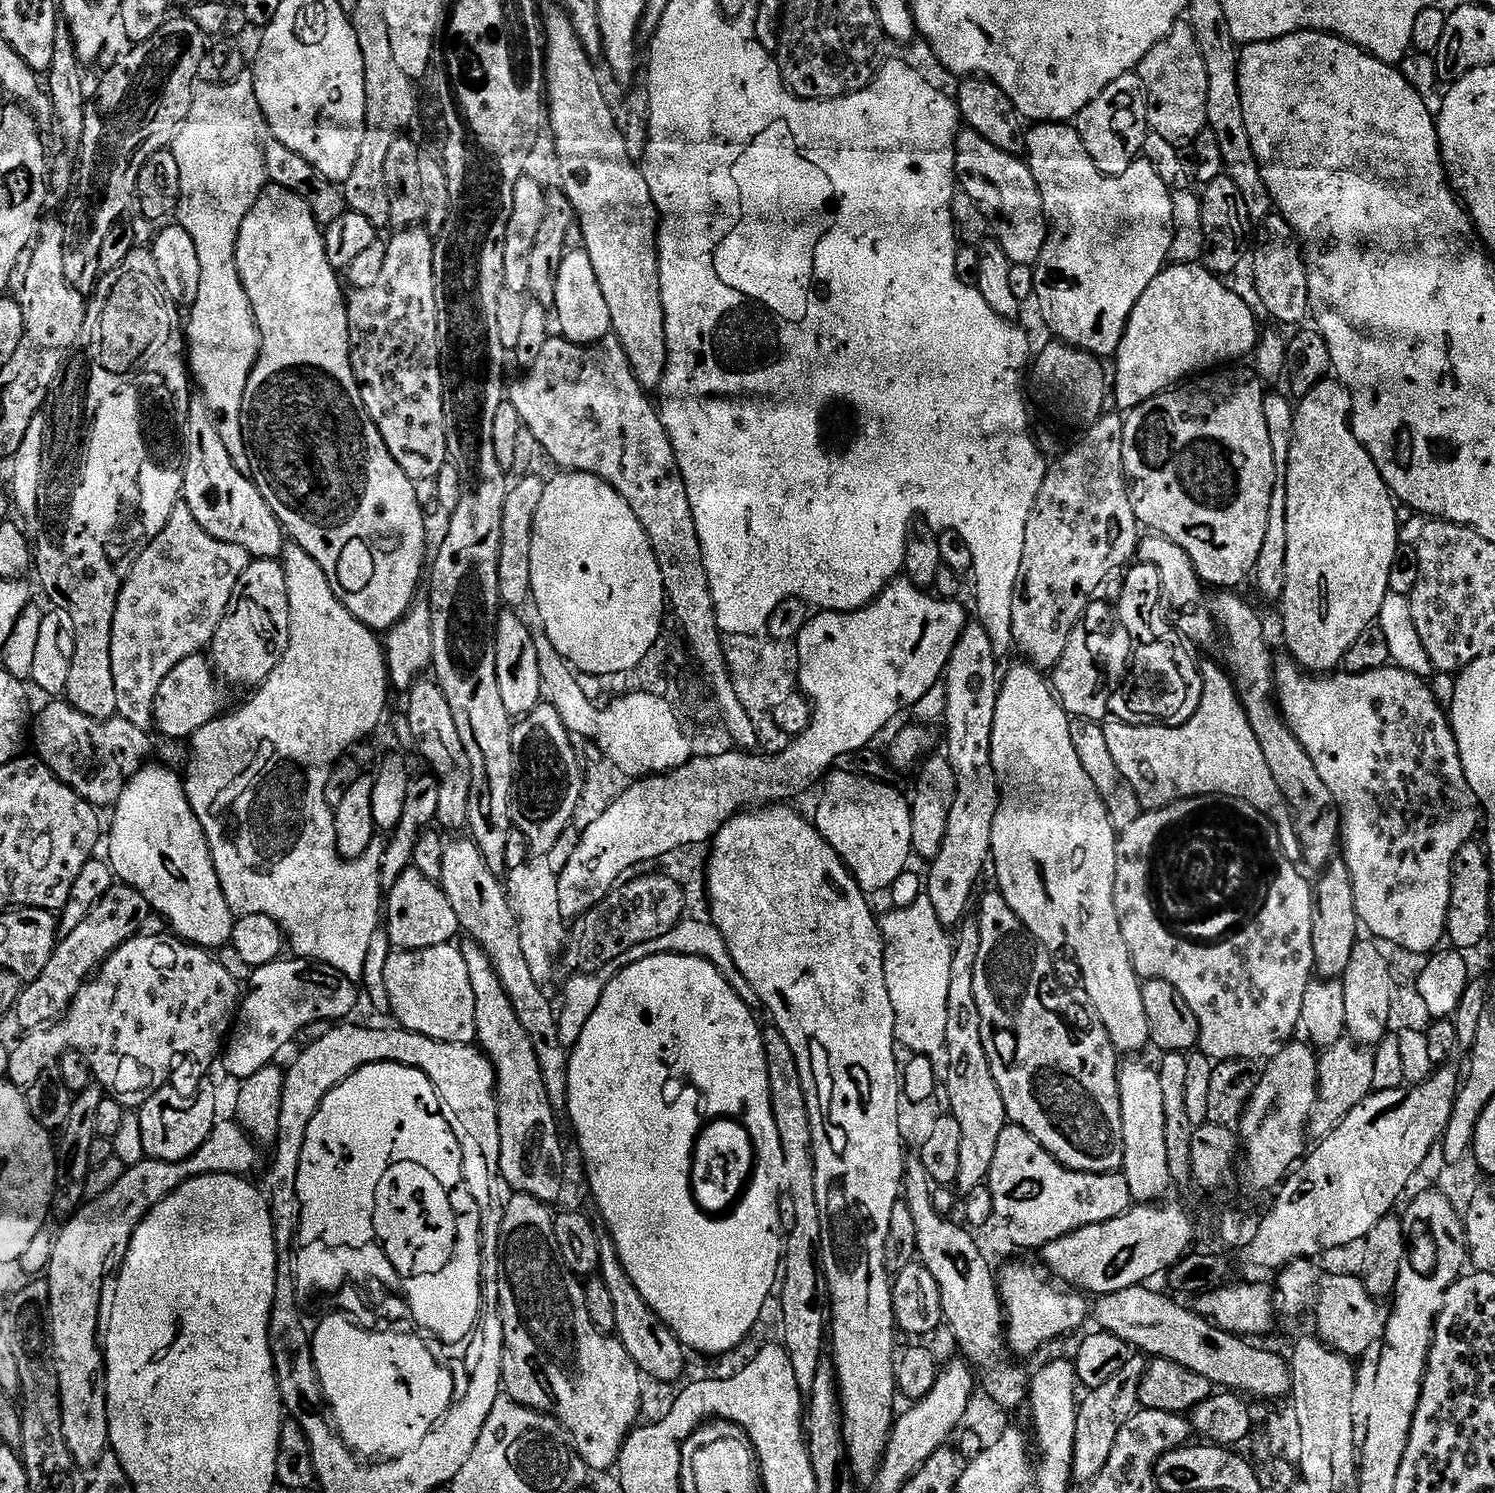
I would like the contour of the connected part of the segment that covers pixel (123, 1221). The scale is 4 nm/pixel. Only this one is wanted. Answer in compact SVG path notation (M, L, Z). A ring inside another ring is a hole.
M221 1119L212 1129L210 1138L206 1138L203 1146L189 1160L182 1160L175 1164L165 1160L145 1158L140 1164L131 1165L111 1190L102 1194L102 1198L87 1201L80 1211L65 1223L68 1225L61 1230L60 1237L56 1240L56 1248L54 1244L51 1249L50 1263L46 1269L51 1308L50 1349L52 1348L53 1354L56 1355L54 1372L59 1381L60 1407L64 1414L64 1436L68 1439L70 1454L81 1470L95 1469L110 1448L108 1443L108 1381L100 1331L100 1303L106 1281L124 1263L136 1227L144 1221L144 1217L152 1211L154 1206L158 1206L168 1195L194 1176L226 1174L247 1177L248 1172L254 1171L256 1163L260 1160L259 1151L261 1152L261 1149L256 1141L240 1127L235 1119Z

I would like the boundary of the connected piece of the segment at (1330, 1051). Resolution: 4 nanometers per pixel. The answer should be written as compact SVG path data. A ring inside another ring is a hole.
M1351 1038L1334 1042L1334 1046L1323 1049L1318 1056L1318 1078L1316 1079L1316 1107L1308 1119L1308 1130L1313 1137L1328 1136L1360 1102L1374 1092L1374 1058L1371 1047L1357 1044Z

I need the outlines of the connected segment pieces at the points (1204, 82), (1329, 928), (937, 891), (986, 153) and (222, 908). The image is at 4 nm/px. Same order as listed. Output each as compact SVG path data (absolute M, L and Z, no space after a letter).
M1177 22L1154 47L1142 58L1142 62L1134 69L1140 78L1140 86L1144 89L1144 99L1148 105L1148 127L1173 142L1180 140L1195 141L1199 132L1208 127L1208 115L1206 114L1206 90L1208 89L1208 75L1206 64L1200 57L1200 47L1196 41L1194 30L1186 22Z
M1340 858L1333 859L1319 873L1319 876L1320 881L1315 881L1314 884L1314 907L1312 910L1316 972L1324 978L1340 978L1343 977L1346 966L1350 966L1350 954L1358 939L1356 928L1361 927L1354 906L1354 886L1350 878L1350 870Z
M969 622L962 630L962 634L958 638L958 642L954 646L954 650L950 654L950 662L947 668L944 670L942 677L942 683L946 690L946 710L944 711L944 718L942 721L942 727L944 732L948 735L948 749L946 749L946 755L948 761L952 764L954 770L954 778L956 779L956 797L954 798L954 806L950 812L950 822L948 823L948 830L946 832L946 838L942 842L942 850L938 850L936 859L931 861L928 874L926 873L926 894L932 900L934 906L934 914L938 914L938 922L942 922L945 928L952 930L957 927L969 915L968 903L973 900L977 895L976 883L980 880L980 875L984 872L984 867L989 867L990 857L992 855L992 831L994 830L994 818L996 817L996 811L1000 809L1000 786L996 782L996 771L992 765L992 731L994 730L994 710L996 709L996 703L998 702L998 694L1000 693L1001 677L996 676L996 664L998 664L998 657L994 654L994 646L990 642L990 634L984 629L984 625L979 622Z
M971 130L961 131L955 146L959 187L974 200L988 220L995 243L1013 264L1035 266L1048 241L1048 226L1044 218L1044 203L1027 163L1019 155L998 150Z
M145 763L135 776L122 798L114 806L116 817L112 820L112 841L108 844L107 859L110 861L115 879L121 884L137 888L153 913L169 924L179 939L205 950L217 950L232 939L234 913L226 902L226 894L220 885L212 851L206 834L192 809L185 781L172 768L164 764Z

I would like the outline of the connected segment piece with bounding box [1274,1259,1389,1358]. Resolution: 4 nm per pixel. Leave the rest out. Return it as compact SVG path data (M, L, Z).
M1298 1259L1279 1273L1280 1281L1274 1288L1283 1315L1285 1312L1288 1316L1300 1316L1307 1308L1312 1308L1312 1316L1316 1319L1315 1335L1328 1347L1349 1358L1356 1358L1360 1348L1368 1352L1373 1347L1373 1351L1383 1341L1384 1325L1388 1323L1385 1305L1368 1293L1359 1275L1331 1276L1316 1264L1311 1259Z

